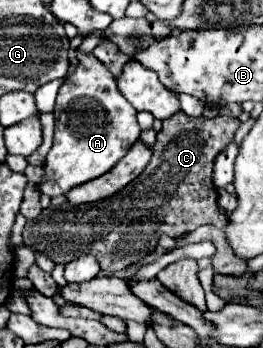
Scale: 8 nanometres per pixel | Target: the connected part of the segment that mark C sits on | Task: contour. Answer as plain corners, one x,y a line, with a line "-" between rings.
177,112
175,116
163,120
163,128
157,134
157,142
153,146
153,158
147,168
119,194
91,202
81,206
51,205
43,209
38,220
33,220
23,230
23,244
37,254
45,254
55,264
67,264
79,256
95,256
103,274
113,274
123,270
135,262
139,262
149,250
155,248
159,234
169,234
179,238
187,232
193,232
201,224
213,224
217,228
227,226
227,218
217,210
217,188
213,184
213,164
215,158
223,152
223,148
233,140
235,130
239,128
239,118
217,116
207,120
205,116
187,116
185,112

